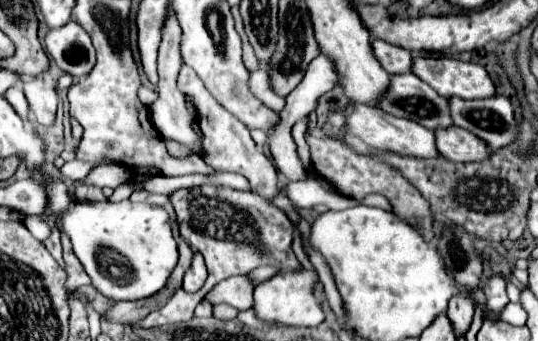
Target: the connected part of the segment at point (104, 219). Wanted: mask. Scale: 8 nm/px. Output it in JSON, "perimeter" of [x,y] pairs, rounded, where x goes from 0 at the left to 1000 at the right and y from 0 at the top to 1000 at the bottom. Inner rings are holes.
{"perimeter":[[[91,525],[84,548],[87,625],[110,648],[110,677],[132,701],[143,760],[184,859],[210,883],[255,883],[281,871],[307,842],[318,795],[329,777],[333,736],[318,683],[314,630],[303,607],[243,589],[143,589],[117,525]],[[191,724],[214,742],[184,742]],[[229,754],[240,771],[229,771]]]}

